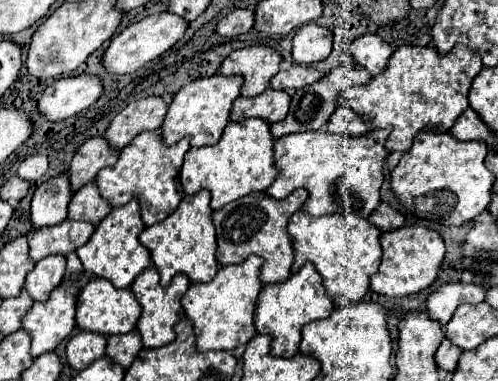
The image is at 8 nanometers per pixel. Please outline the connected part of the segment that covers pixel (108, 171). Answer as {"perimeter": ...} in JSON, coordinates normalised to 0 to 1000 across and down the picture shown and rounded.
{"perimeter":[[[319,344],[279,349],[239,402],[239,423],[231,433],[199,449],[195,480],[199,480],[203,512],[227,543],[251,538],[255,528],[275,517],[279,533],[283,533],[283,564],[287,564],[291,591],[307,591],[307,585],[327,580],[339,559],[351,554],[351,543],[359,543],[359,533],[371,512],[355,465],[359,465],[359,449],[363,449],[363,433],[367,433],[367,407],[384,386],[380,370],[384,370],[384,360],[367,360],[359,375],[335,381]]]}

